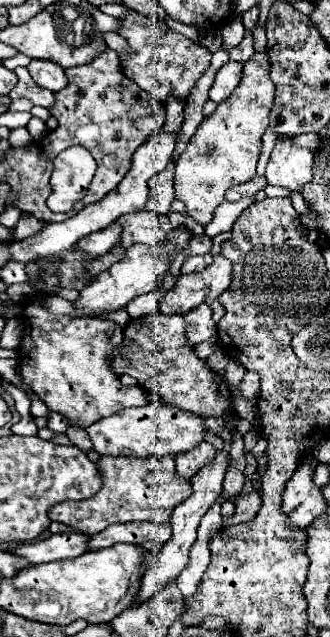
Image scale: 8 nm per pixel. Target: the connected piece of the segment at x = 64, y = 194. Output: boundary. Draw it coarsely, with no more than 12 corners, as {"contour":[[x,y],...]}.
{"contour":[[71,146],[55,158],[51,210],[69,212],[95,174],[89,150]]}

